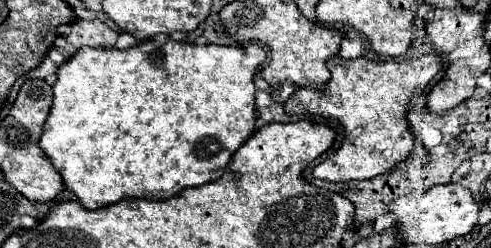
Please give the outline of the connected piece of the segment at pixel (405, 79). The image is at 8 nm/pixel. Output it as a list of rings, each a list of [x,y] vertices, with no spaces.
[[[431,53],[399,63],[369,61],[363,57],[345,61],[337,55],[327,61],[327,67],[331,79],[323,93],[317,93],[315,87],[301,87],[285,101],[287,115],[329,117],[343,127],[341,147],[313,167],[313,177],[333,183],[371,179],[387,173],[397,161],[405,159],[409,151],[421,145],[407,121],[407,107],[415,89],[423,89],[441,71],[439,55]]]

